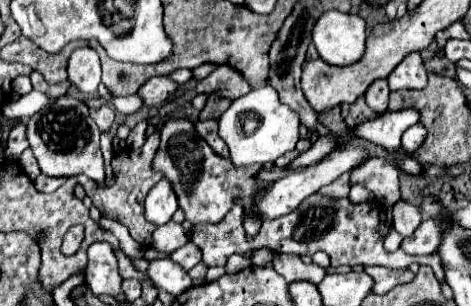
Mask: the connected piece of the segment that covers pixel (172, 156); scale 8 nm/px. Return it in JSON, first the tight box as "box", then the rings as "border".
{"box":[153,119,267,225],"border":[[[169,119],[163,123],[161,127],[161,145],[159,151],[153,159],[153,171],[161,171],[163,179],[167,179],[173,185],[173,191],[177,195],[179,207],[185,211],[185,219],[191,225],[199,225],[199,223],[219,223],[219,219],[223,219],[223,215],[227,215],[231,211],[231,207],[235,205],[235,199],[243,199],[243,201],[251,201],[251,197],[267,185],[267,181],[259,179],[257,173],[261,171],[261,165],[251,165],[251,167],[239,167],[235,169],[233,163],[221,155],[217,155],[195,131],[193,123],[187,119]]]}

